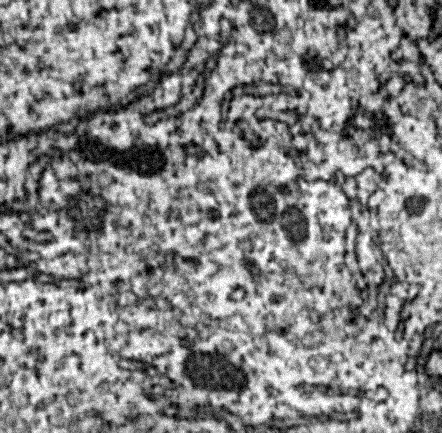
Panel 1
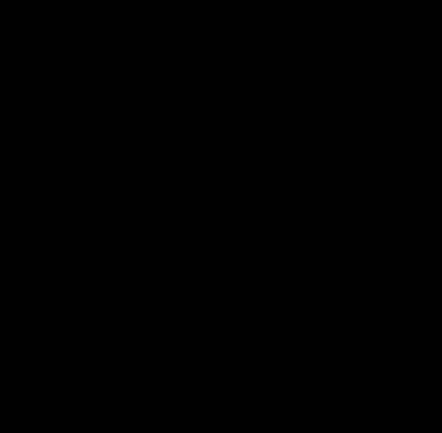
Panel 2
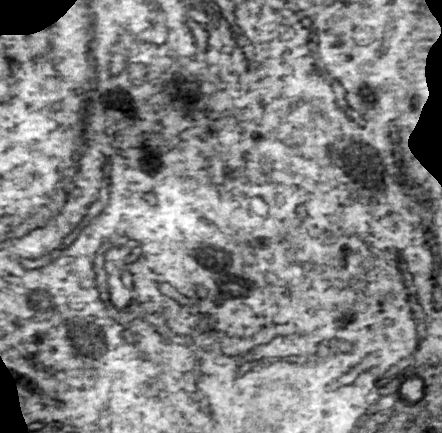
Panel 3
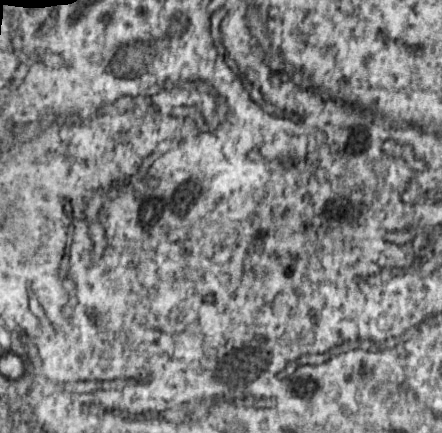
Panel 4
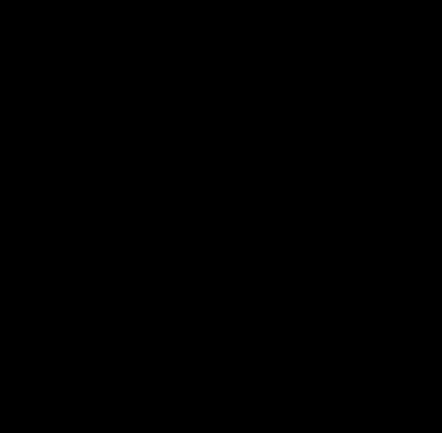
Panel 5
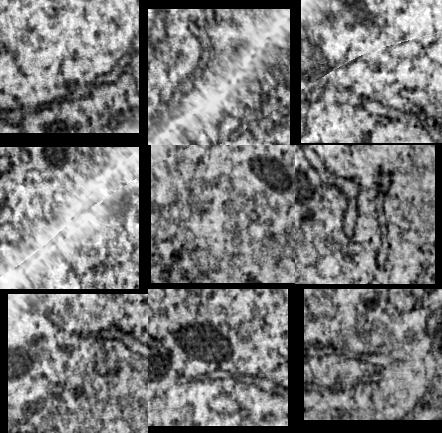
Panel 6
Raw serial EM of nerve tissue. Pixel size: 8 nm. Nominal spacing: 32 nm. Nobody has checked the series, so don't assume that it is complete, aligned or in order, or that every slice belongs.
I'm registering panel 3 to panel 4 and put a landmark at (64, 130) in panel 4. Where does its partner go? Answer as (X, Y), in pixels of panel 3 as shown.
(170, 388)

